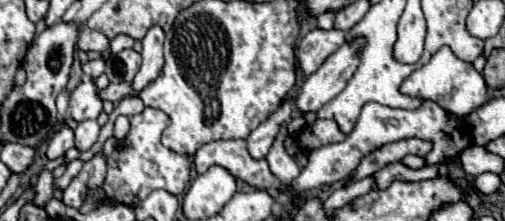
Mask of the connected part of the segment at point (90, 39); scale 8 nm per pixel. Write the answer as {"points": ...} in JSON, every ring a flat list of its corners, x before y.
{"points":[[84,27,80,31,78,49,82,49,82,51,100,51,102,59,110,57,110,53,108,53,108,37,102,35,100,31,94,31,94,29,88,29,88,27]]}

